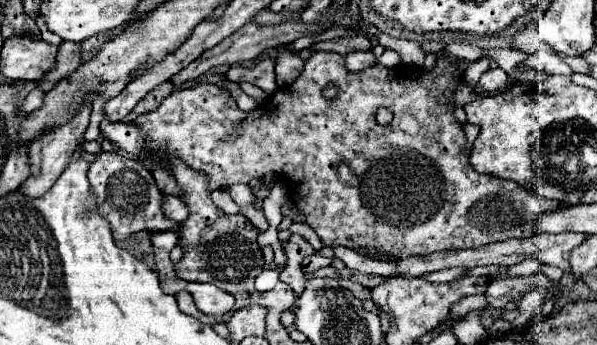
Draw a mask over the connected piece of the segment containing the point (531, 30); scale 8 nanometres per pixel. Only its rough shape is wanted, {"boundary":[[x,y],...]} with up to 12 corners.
{"boundary":[[536,22],[514,36],[516,50],[532,54],[546,46],[538,40]]}

